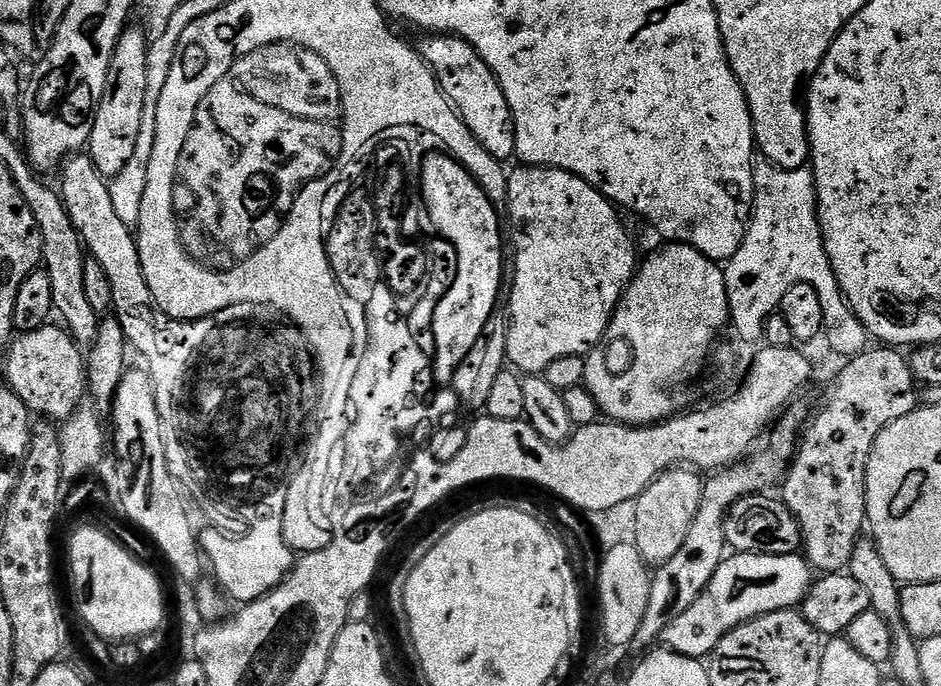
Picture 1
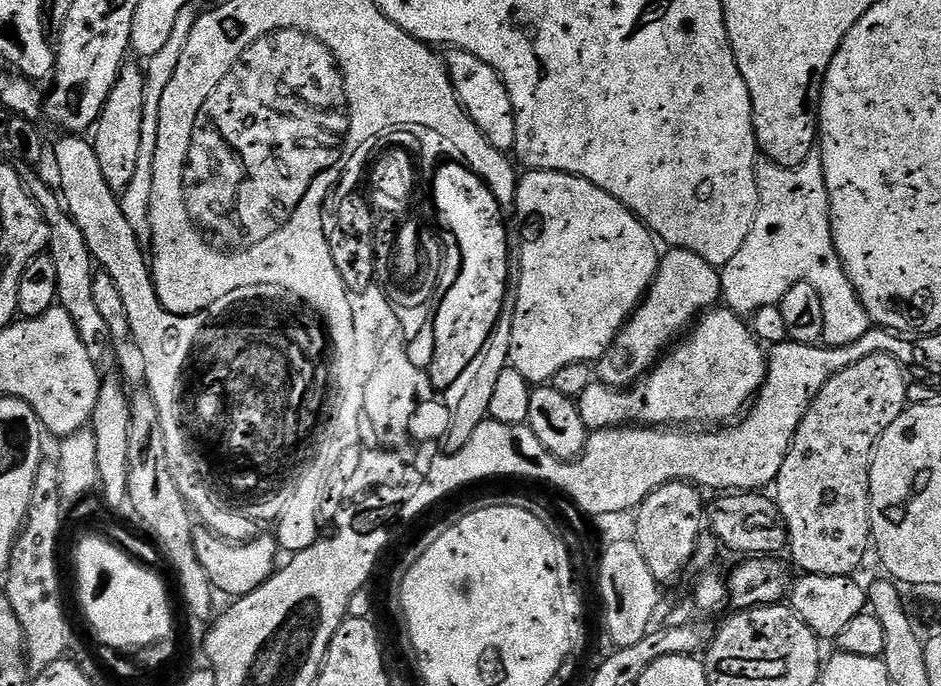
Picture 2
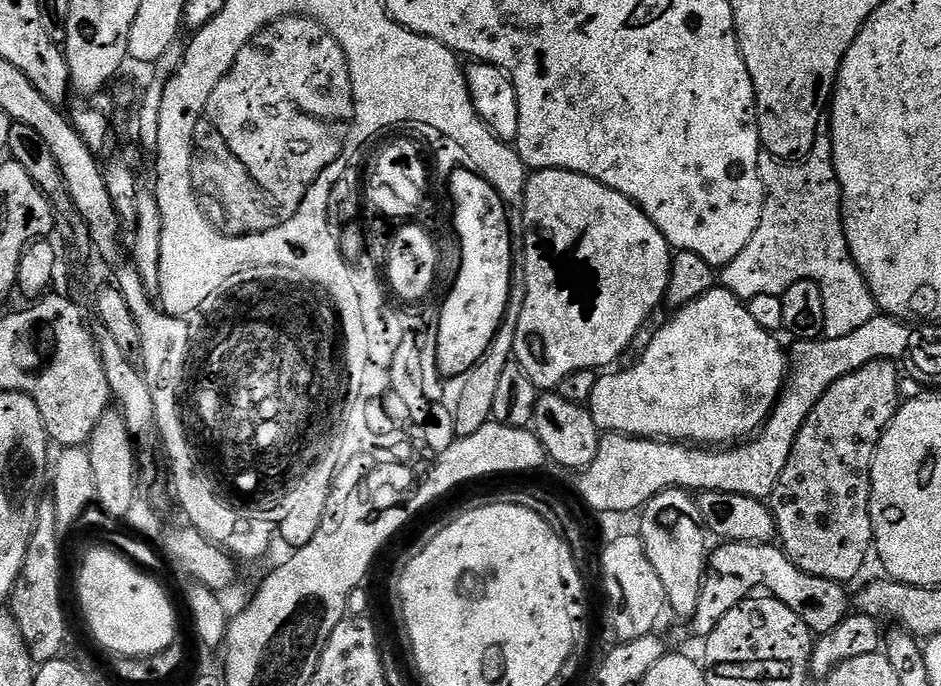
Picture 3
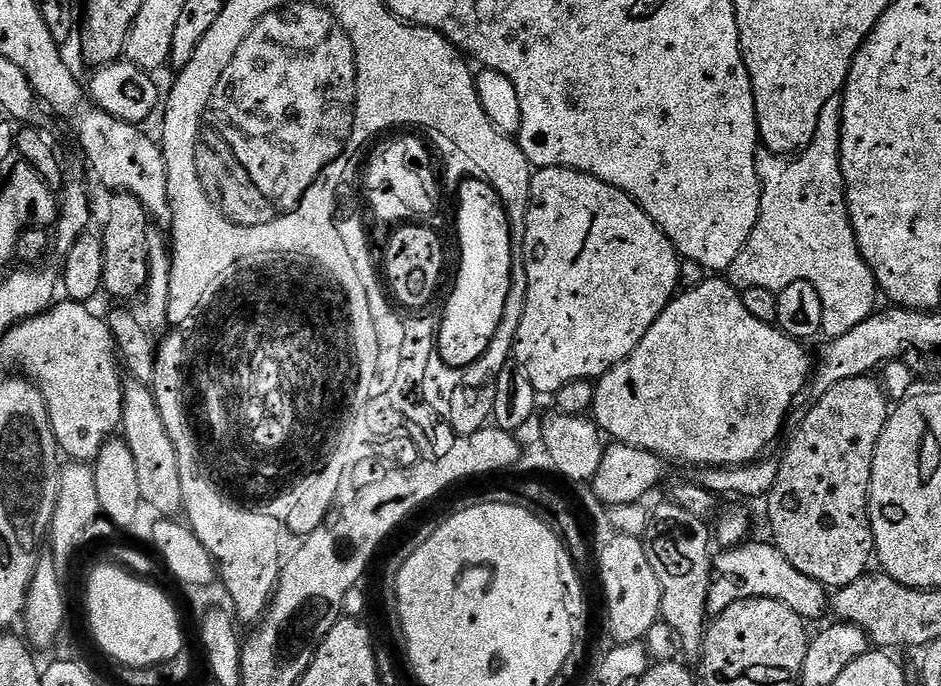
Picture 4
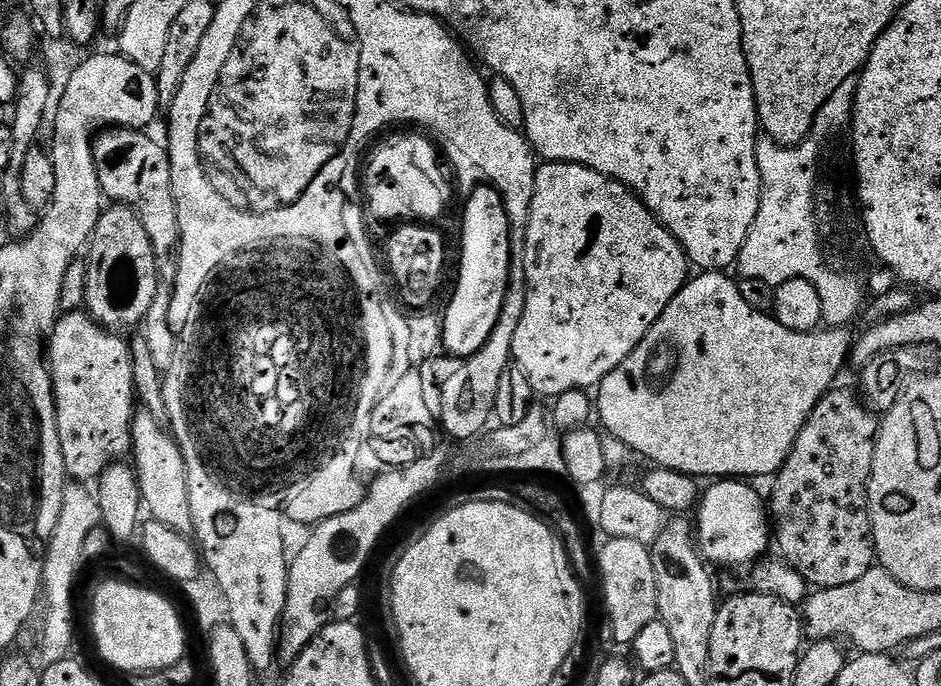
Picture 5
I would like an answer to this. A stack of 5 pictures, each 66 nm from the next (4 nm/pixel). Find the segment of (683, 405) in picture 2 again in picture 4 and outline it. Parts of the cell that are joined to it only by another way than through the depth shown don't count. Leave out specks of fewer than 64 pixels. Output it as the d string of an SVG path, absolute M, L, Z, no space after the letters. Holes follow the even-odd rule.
M705 278L698 284L691 285L687 290L673 296L672 301L662 310L662 314L646 330L642 342L622 362L618 362L606 375L595 381L596 393L592 403L591 415L595 424L605 437L611 438L617 444L629 444L635 448L641 448L647 452L653 452L665 461L681 460L684 464L700 464L710 468L726 468L734 464L750 464L753 460L759 460L764 452L780 436L784 423L788 420L788 411L792 403L800 396L800 391L807 389L810 377L814 371L813 357L808 357L808 352L803 343L786 335L776 324L767 324L750 314L746 310L743 295L727 279Z

